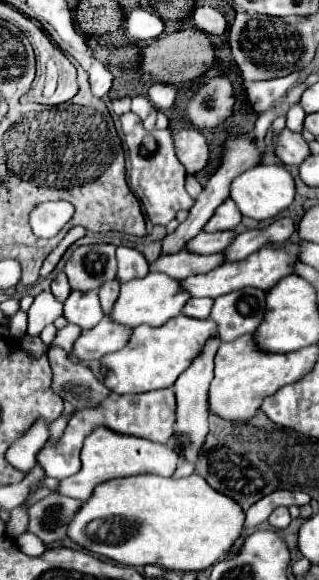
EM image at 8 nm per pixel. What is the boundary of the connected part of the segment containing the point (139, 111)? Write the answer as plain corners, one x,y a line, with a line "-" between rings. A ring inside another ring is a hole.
136,96
132,99
131,111
138,115
141,119
147,118
153,110
153,105
144,96

